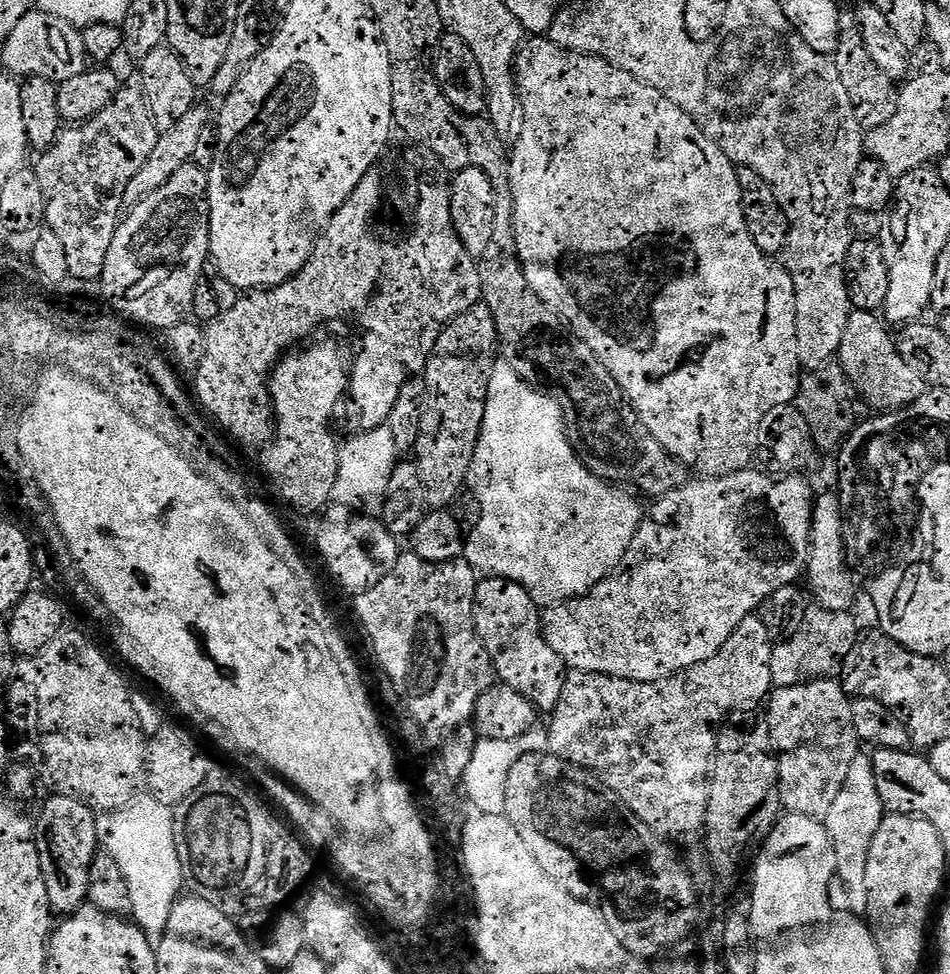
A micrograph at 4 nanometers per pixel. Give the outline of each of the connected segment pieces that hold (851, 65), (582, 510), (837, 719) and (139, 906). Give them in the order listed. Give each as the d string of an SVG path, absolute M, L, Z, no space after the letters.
M844 14L840 17L834 63L842 78L842 86L846 86L852 103L852 112L856 116L856 121L860 123L861 129L873 130L890 122L890 118L894 118L894 110L898 110L900 97L897 85L890 78L886 78L886 74L878 70L878 66L874 66L874 58L870 58L855 15Z
M494 370L488 378L484 425L480 427L480 439L466 484L476 495L480 516L488 520L489 530L496 536L517 539L516 544L509 548L492 548L488 552L488 540L480 536L472 553L471 548L467 553L467 563L476 564L480 572L488 571L484 573L489 577L503 576L515 580L540 606L587 596L594 586L601 584L619 566L620 559L640 528L642 508L640 512L640 504L631 491L601 480L580 461L564 433L564 420L510 420L510 392L510 376Z
M825 678L776 688L766 707L767 731L779 753L781 805L791 815L823 821L846 782L846 774L850 774L850 762L854 762L862 748L854 730L852 700L839 679Z
M144 794L133 800L129 807L97 819L99 843L103 851L118 862L130 886L131 915L150 938L163 936L170 910L178 896L176 891L186 881L186 864L178 843L178 816L172 812L175 812L173 805L163 804L151 794Z

